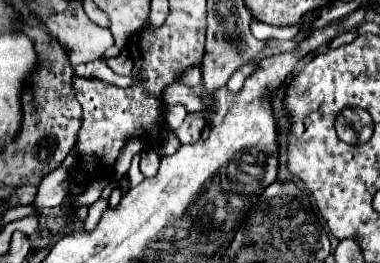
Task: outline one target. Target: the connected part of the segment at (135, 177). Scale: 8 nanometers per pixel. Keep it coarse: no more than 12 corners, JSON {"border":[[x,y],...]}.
{"border":[[140,155],[131,161],[130,185],[136,187],[144,181],[144,175],[139,169]]}

